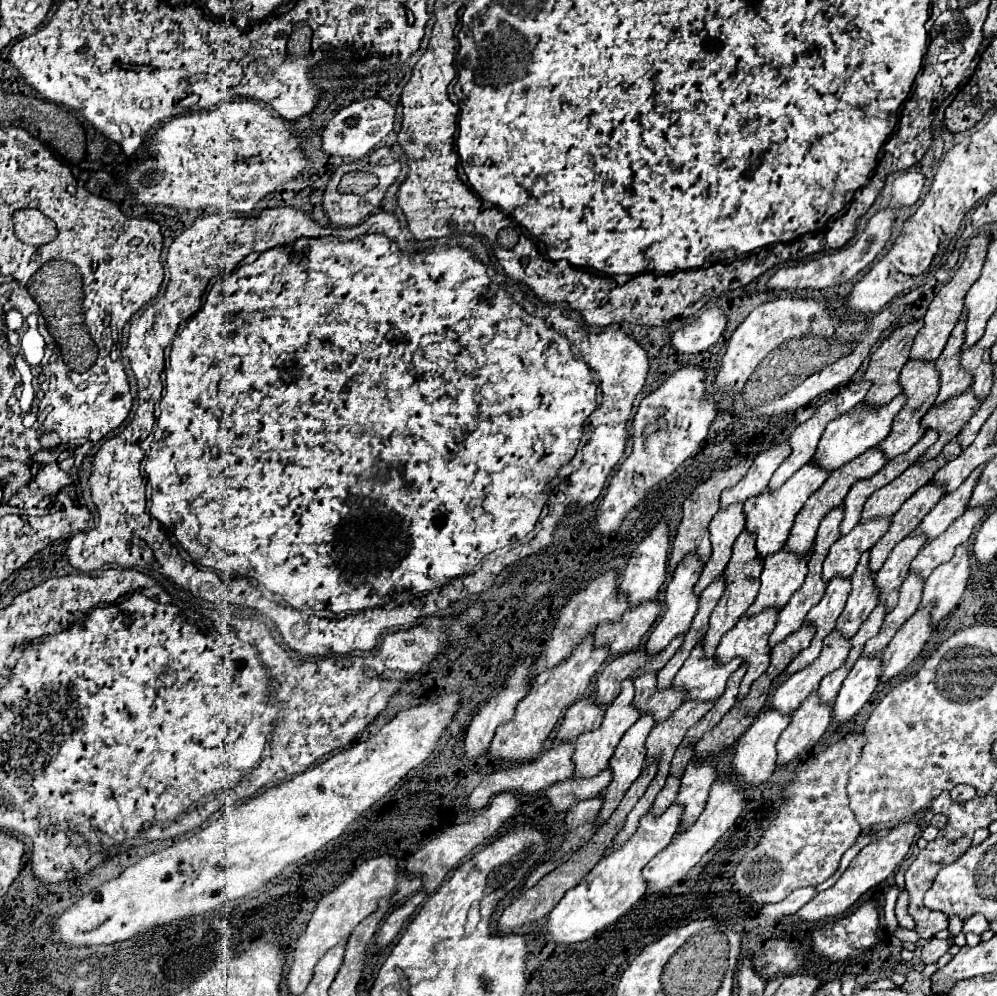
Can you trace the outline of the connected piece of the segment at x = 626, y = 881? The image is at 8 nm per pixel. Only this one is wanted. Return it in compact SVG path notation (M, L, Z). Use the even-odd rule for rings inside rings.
M672 804L662 816L646 814L640 820L636 834L624 846L606 854L578 886L574 886L564 894L558 906L548 914L544 938L558 946L584 942L596 936L606 926L614 924L622 914L626 914L646 892L646 884L644 878L640 876L640 870L672 842L674 834L678 832L680 816L682 816L682 806L678 804Z

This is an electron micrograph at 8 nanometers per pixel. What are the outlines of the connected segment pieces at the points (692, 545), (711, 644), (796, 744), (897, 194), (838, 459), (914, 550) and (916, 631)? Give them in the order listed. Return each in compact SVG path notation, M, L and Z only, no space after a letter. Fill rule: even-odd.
M742 460L738 466L718 472L716 476L708 478L706 482L702 482L702 484L690 494L690 498L684 500L684 506L682 506L684 516L682 516L682 522L680 522L680 526L678 526L678 534L676 534L676 538L674 538L672 554L670 554L670 562L668 562L668 564L670 564L670 572L674 572L676 566L678 566L678 562L680 562L684 556L688 556L688 554L696 554L702 562L708 562L708 556L712 556L708 524L710 524L710 520L714 518L714 514L720 510L720 504L718 504L720 494L722 494L724 490L732 488L736 482L740 482L742 476L746 474L746 470L750 468L750 464L752 464L752 460Z
M742 532L732 548L732 558L724 570L724 580L726 580L726 590L718 602L718 606L714 608L712 616L710 616L710 626L708 632L702 638L702 648L704 648L704 658L714 656L720 638L740 620L740 616L748 610L748 606L754 602L758 588L760 588L760 572L762 572L762 560L758 560L756 556L756 548L754 548L754 538L748 532Z
M812 692L800 708L792 714L788 728L782 732L778 740L778 766L786 766L788 762L798 760L802 754L810 752L820 736L826 732L832 718L832 708L828 704L820 704L818 694Z
M904 172L892 182L892 198L900 206L912 206L924 186L924 174L922 172Z
M900 394L900 396L896 396L888 406L878 408L878 410L870 410L870 408L866 408L864 404L858 404L856 408L852 408L852 410L846 412L844 416L832 420L832 422L826 426L826 430L824 430L824 434L822 434L822 438L820 438L820 444L818 444L818 448L816 448L816 454L814 454L812 462L818 464L820 468L832 472L832 470L844 466L846 462L854 460L854 458L860 456L862 452L866 452L868 448L874 448L880 440L884 440L884 438L888 436L890 424L892 424L892 420L894 420L896 412L904 406L904 402L906 402L904 396Z
M920 536L904 538L902 542L894 546L888 560L880 568L880 572L874 576L874 584L878 588L878 602L886 606L886 612L892 612L896 608L900 584L908 576L910 562L914 560L914 556L920 552L922 546L924 546L924 538Z
M930 610L914 612L896 636L890 640L882 654L882 676L880 682L890 682L896 674L904 672L908 664L922 652L926 640L930 638L932 624L930 624Z

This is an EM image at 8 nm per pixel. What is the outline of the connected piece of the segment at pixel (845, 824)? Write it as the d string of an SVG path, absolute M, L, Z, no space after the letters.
M850 734L846 740L804 762L794 782L784 788L786 802L778 810L776 820L734 872L736 888L752 902L780 902L792 890L820 884L836 872L842 854L860 834L860 824L856 824L856 816L852 816L848 806L846 784L862 744L862 734Z

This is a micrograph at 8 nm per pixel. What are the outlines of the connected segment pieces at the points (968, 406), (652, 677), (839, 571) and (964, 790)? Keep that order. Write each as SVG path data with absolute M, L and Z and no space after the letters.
M968 388L964 394L960 396L954 396L952 400L948 400L944 406L938 406L938 408L930 408L924 416L924 420L920 422L926 430L936 430L940 432L938 436L938 442L928 448L928 452L924 452L924 456L918 460L924 462L924 460L932 460L934 456L940 454L940 450L952 440L958 436L958 432L964 428L964 424L972 418L972 414L976 412L976 408L980 408L980 400L972 394L972 390Z
M642 674L634 678L634 688L634 708L640 714L652 714L656 724L660 724L660 720L666 720L684 702L682 692L672 692L670 688L658 690L656 674Z
M876 518L876 520L868 520L864 524L858 524L852 532L848 532L846 536L840 536L832 544L832 548L824 560L822 580L828 582L828 580L832 580L832 576L850 578L862 552L870 550L886 534L888 524L890 524L890 518Z
M958 784L952 792L950 792L952 800L958 800L958 802L968 802L976 796L976 790L972 786L966 786L966 784Z

